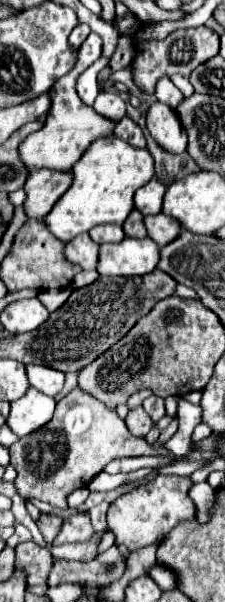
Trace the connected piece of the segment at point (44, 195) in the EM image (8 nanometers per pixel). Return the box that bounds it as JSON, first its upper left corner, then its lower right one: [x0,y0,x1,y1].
[24,169,72,219]

